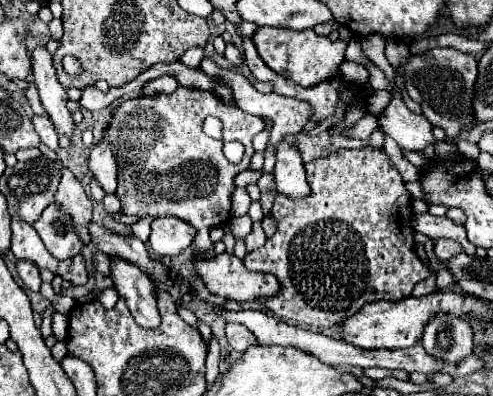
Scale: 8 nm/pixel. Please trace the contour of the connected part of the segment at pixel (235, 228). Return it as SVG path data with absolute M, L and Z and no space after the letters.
M244 215L244 217L234 217L234 219L228 223L228 227L230 227L230 231L232 231L232 235L234 235L236 239L242 239L242 237L246 237L246 235L252 231L252 219L250 219L248 215Z

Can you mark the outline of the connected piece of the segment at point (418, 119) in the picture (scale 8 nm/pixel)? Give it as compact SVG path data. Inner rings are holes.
M392 91L392 101L384 115L378 117L382 131L386 131L400 147L410 151L422 151L428 143L434 143L432 125L418 113L412 113L398 91Z

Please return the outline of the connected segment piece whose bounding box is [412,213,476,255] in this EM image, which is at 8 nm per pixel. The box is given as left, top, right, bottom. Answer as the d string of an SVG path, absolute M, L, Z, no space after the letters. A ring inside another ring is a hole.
M416 213L412 217L412 225L414 225L416 231L428 235L430 239L440 239L440 237L454 239L454 241L458 241L462 245L464 253L476 255L476 247L468 241L466 229L462 225L452 223L448 217L434 217L430 213Z

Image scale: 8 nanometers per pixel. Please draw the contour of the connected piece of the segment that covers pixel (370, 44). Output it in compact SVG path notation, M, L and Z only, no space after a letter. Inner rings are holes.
M368 35L368 37L364 37L362 39L362 49L364 49L364 53L368 55L368 59L378 67L378 69L382 69L384 71L384 75L388 77L388 81L390 83L394 83L394 69L392 69L392 65L388 63L388 59L386 59L386 55L384 55L384 39L380 37L380 35Z

